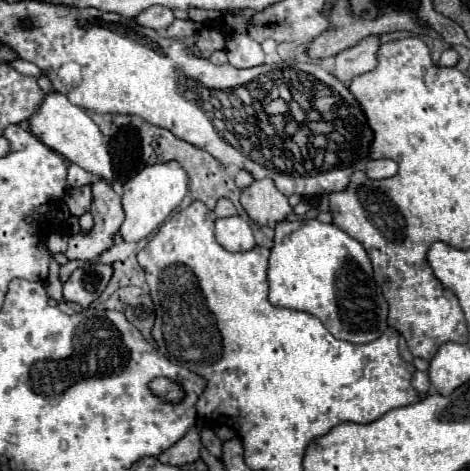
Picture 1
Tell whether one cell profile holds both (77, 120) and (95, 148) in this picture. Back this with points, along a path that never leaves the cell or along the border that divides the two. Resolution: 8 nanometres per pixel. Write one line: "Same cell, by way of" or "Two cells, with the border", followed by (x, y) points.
Same cell, by way of (91, 136)

